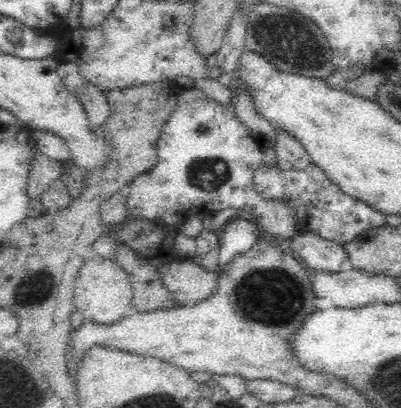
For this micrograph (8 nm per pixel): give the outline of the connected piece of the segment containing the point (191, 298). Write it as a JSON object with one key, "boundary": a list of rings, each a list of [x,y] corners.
{"boundary":[[[194,261],[165,263],[159,267],[163,284],[177,300],[177,305],[190,305],[209,299],[218,288],[218,275],[205,271]]]}

